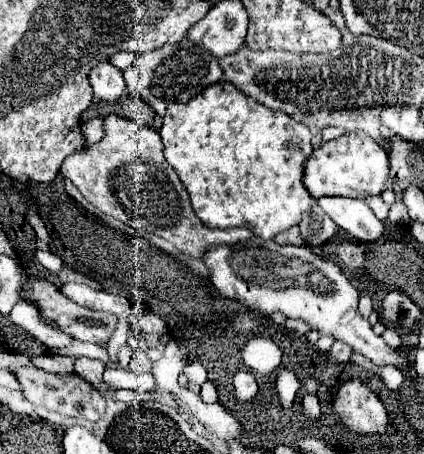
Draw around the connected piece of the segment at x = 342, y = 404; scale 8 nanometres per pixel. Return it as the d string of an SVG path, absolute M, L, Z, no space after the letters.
M349 380L339 388L333 410L347 428L359 434L383 434L387 430L385 406L359 380Z

